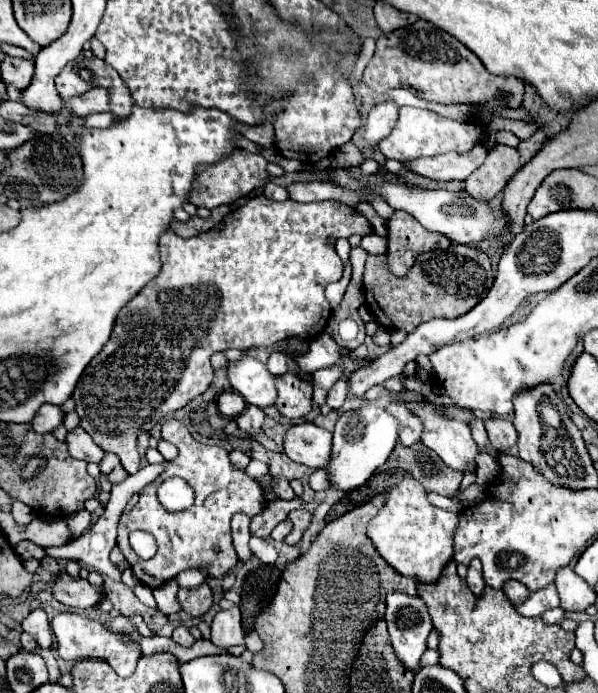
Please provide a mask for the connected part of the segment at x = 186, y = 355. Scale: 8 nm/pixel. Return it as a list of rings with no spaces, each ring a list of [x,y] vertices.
[[[264,196],[250,198],[244,206],[230,212],[218,226],[220,228],[212,228],[188,240],[170,230],[160,236],[160,276],[118,314],[112,338],[86,366],[72,394],[80,426],[100,448],[116,452],[128,474],[134,474],[140,468],[136,446],[138,434],[152,430],[168,412],[182,408],[210,386],[210,356],[214,352],[272,346],[290,336],[300,336],[302,340],[316,338],[316,334],[326,328],[332,314],[324,288],[342,278],[342,260],[326,240],[350,238],[352,234],[366,236],[372,232],[370,222],[342,202],[274,202]]]

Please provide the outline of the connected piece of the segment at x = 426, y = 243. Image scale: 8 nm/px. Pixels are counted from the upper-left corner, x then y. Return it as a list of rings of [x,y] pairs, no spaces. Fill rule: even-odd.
[[[396,210],[388,218],[388,264],[396,276],[404,276],[416,254],[434,248],[448,248],[452,242],[438,232],[428,232],[416,218],[404,210]]]

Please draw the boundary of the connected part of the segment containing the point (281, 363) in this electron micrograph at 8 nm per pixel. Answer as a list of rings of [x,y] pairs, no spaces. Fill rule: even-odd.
[[[280,352],[270,354],[270,358],[266,362],[266,368],[276,376],[286,374],[286,372],[294,372],[294,374],[298,374],[302,378],[308,378],[308,374],[300,374],[300,370],[296,370],[296,364],[294,364],[292,356],[286,356],[286,354],[280,354]]]

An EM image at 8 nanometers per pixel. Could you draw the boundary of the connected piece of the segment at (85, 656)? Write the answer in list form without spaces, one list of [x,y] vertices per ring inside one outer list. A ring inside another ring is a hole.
[[[60,612],[52,618],[50,624],[52,624],[52,630],[56,634],[58,654],[62,660],[72,660],[72,662],[104,660],[116,670],[118,676],[130,676],[136,670],[138,660],[142,658],[140,646],[136,642],[126,640],[126,636],[122,632],[110,630],[106,626],[106,622],[102,622],[100,618],[88,616],[84,612]]]

